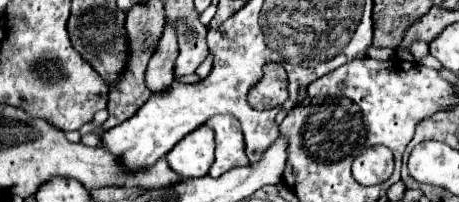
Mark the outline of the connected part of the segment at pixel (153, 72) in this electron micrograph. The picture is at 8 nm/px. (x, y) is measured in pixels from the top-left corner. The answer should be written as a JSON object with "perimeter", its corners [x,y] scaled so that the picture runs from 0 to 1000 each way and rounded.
{"perimeter":[[[362,119],[318,347],[318,416],[331,455],[353,455],[379,406],[379,297],[388,277],[383,139]]]}

